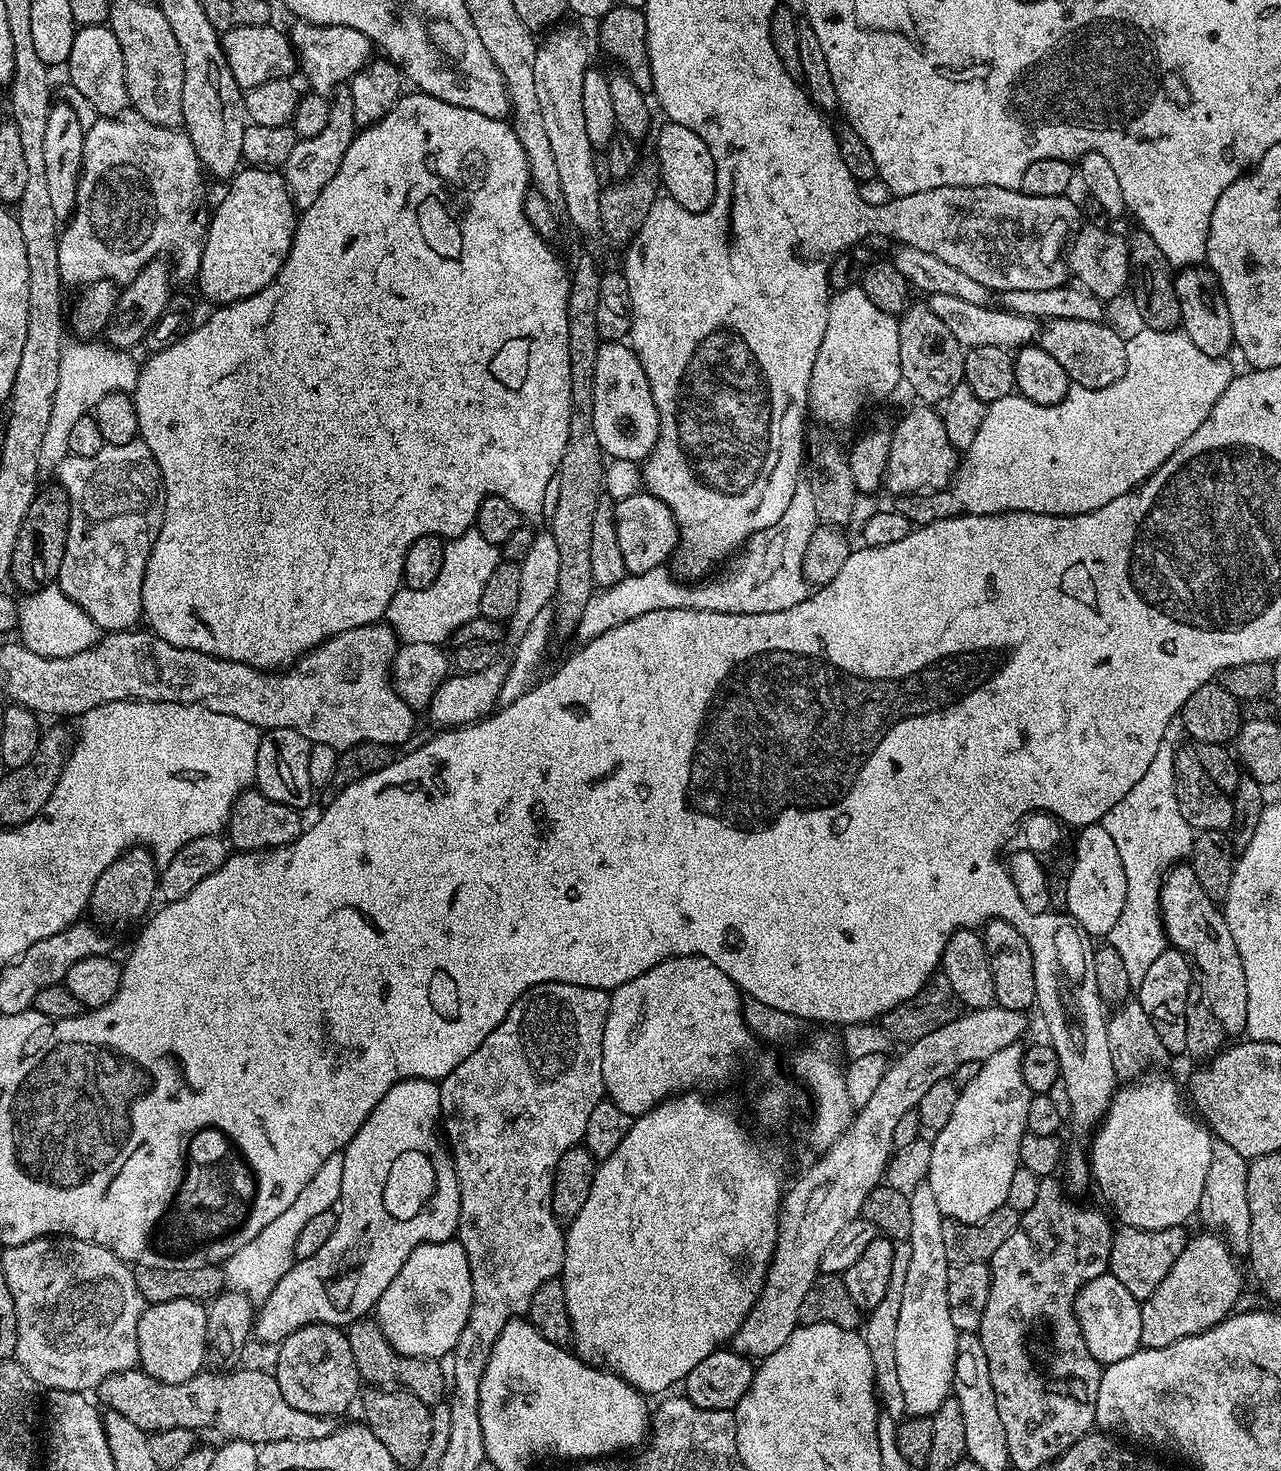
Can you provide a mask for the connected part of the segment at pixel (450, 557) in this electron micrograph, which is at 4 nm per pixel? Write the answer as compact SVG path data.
M475 528L455 535L445 543L441 573L435 578L434 584L426 587L425 590L416 591L402 586L395 592L390 606L387 607L385 621L403 643L430 642L439 645L445 643L446 638L451 639L461 626L479 615L486 581L501 562L502 554L499 547L487 542L486 538L483 538L482 534Z

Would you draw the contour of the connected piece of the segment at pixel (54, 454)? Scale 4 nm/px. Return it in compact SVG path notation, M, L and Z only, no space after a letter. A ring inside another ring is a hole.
M96 338L77 339L75 343L65 343L58 362L58 390L54 390L49 425L46 426L46 436L42 438L40 446L40 462L44 466L59 466L64 457L69 455L68 439L74 422L89 415L106 393L131 394L136 391L140 364L127 350L114 348Z

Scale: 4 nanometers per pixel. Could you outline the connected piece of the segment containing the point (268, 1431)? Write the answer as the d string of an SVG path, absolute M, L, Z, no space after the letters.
M139 1367L110 1374L110 1378L99 1386L99 1403L107 1411L122 1414L122 1418L134 1422L134 1426L149 1434L175 1427L213 1428L218 1435L224 1436L220 1438L245 1440L257 1446L283 1440L326 1438L338 1427L333 1417L294 1410L294 1406L282 1398L282 1390L278 1390L278 1382L271 1371L244 1368L229 1376L215 1376L208 1371L202 1370L194 1378L177 1384L158 1382L158 1378L150 1378L150 1374L140 1371Z

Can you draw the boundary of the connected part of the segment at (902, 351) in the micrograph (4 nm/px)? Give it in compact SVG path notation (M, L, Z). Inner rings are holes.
M911 303L899 317L899 322L899 368L903 383L908 384L925 405L943 403L964 379L963 345L927 303Z

